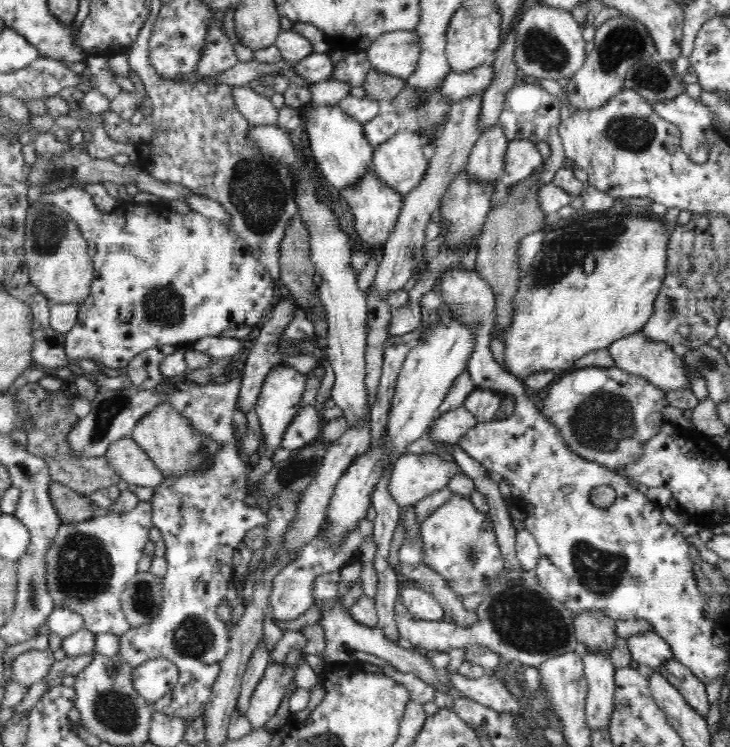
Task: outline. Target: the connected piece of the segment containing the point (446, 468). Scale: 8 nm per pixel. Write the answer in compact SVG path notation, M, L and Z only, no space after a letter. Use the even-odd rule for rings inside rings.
M405 452L393 464L388 490L392 498L401 506L408 507L422 501L429 494L438 492L447 486L449 478L462 473L455 462L445 461L435 453L413 454Z

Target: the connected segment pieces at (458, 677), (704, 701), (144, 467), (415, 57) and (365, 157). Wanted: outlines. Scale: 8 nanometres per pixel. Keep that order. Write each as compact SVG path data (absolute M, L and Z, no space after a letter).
M458 672L444 674L448 675L450 683L462 692L464 698L470 698L498 712L510 713L521 710L520 703L512 696L507 686L492 676L485 674L482 678L472 679Z
M676 659L668 660L664 666L655 669L664 676L684 696L690 707L696 709L703 717L710 710L706 686L694 676L691 670Z
M131 436L115 440L105 452L105 457L124 482L156 488L165 478Z
M395 30L381 34L365 50L372 69L407 81L420 60L420 37L415 31Z
M316 105L305 112L301 109L301 119L305 122L306 134L311 152L318 164L320 174L336 188L344 188L360 182L372 166L375 147L367 142L364 124L345 114L338 106Z

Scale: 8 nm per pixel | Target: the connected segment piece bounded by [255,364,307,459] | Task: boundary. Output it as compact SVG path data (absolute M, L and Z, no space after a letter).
M276 364L268 372L264 384L262 384L260 396L256 400L255 411L260 420L261 438L271 459L275 450L281 447L284 431L287 430L291 420L299 411L299 404L306 387L307 374L299 373L294 367L284 364Z

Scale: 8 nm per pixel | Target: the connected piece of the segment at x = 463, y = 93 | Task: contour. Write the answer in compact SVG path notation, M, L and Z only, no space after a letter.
M488 63L471 72L452 71L441 87L441 95L450 104L456 104L468 96L484 94L492 84L492 80L494 80L494 68Z

